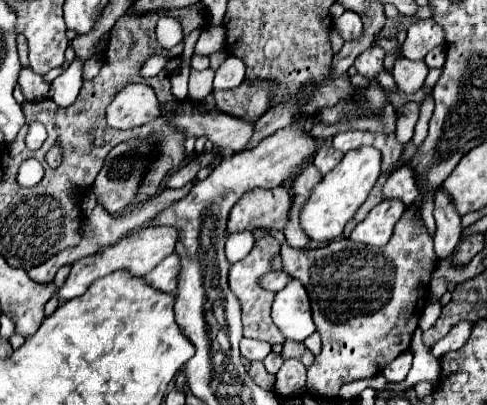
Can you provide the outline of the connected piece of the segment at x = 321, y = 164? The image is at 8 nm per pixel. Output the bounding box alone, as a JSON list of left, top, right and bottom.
[313,145,343,175]

